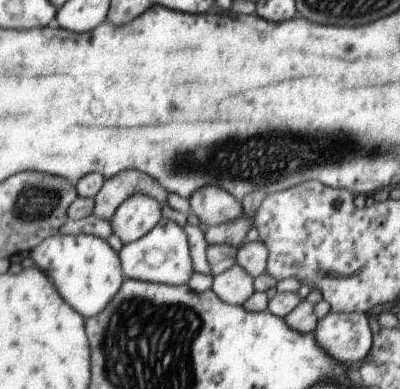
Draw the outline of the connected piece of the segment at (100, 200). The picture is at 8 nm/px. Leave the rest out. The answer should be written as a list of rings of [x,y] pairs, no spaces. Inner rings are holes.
[[[132,169],[106,180],[102,190],[95,196],[94,214],[98,218],[111,221],[115,217],[116,210],[136,194],[146,194],[160,205],[166,204],[167,191],[154,178],[150,178],[140,170]]]

